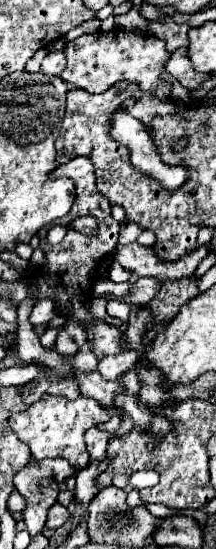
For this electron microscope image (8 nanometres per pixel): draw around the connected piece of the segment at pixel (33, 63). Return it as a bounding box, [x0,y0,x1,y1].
[25,48,48,73]

